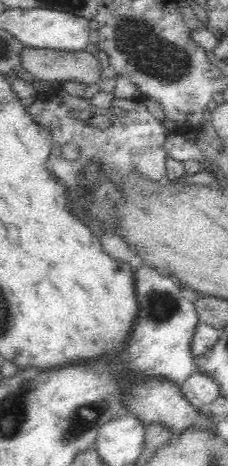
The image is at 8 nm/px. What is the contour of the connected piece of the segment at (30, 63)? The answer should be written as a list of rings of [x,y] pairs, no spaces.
[[[24,48],[18,52],[22,70],[30,72],[38,84],[52,82],[56,88],[62,82],[80,82],[82,86],[100,84],[106,76],[100,72],[100,60],[94,54],[84,52],[62,52],[48,48]]]

